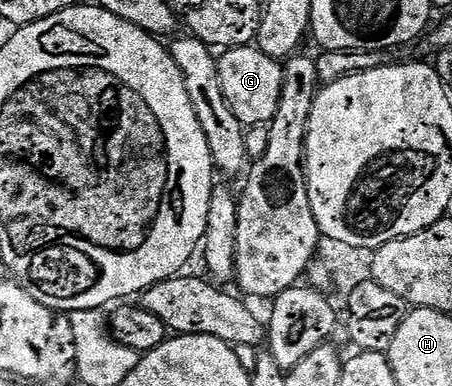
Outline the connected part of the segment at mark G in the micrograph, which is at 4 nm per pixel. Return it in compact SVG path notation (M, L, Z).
M255 44L239 45L225 49L216 62L222 95L230 111L245 127L267 125L278 111L278 99L282 97L283 64L277 58L266 55Z

